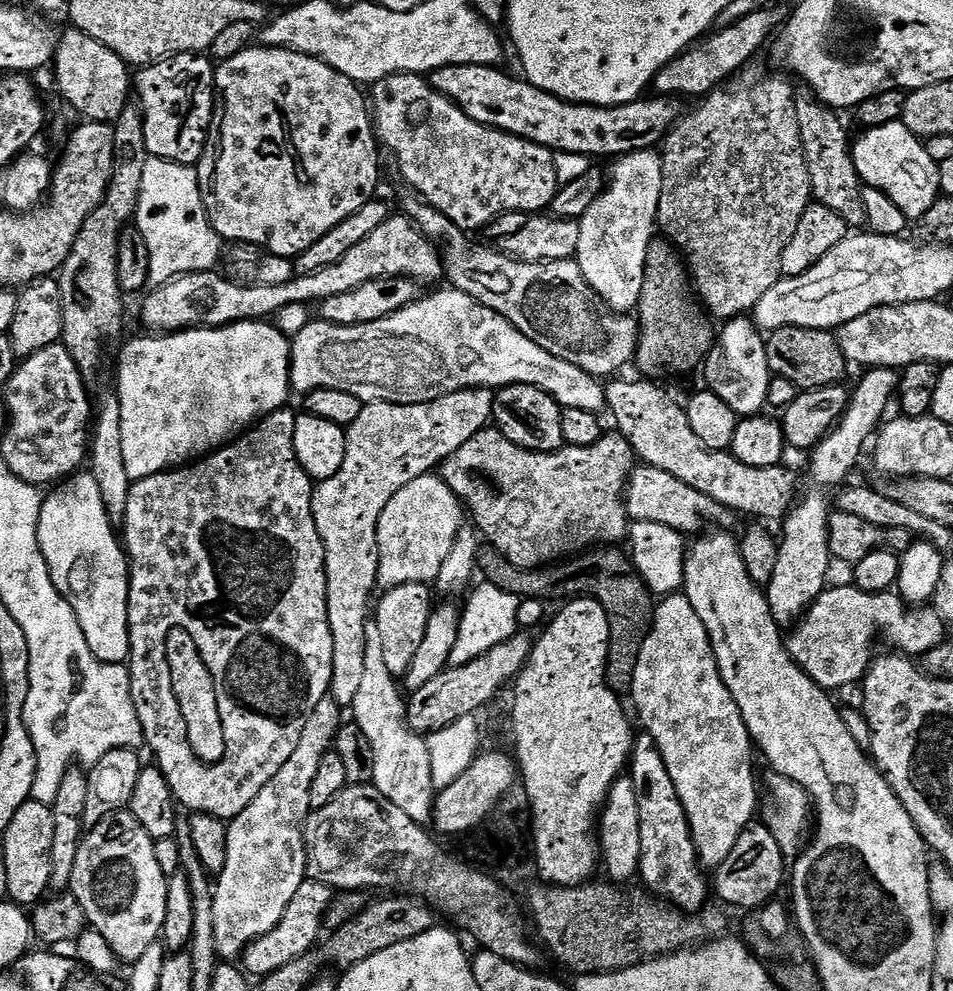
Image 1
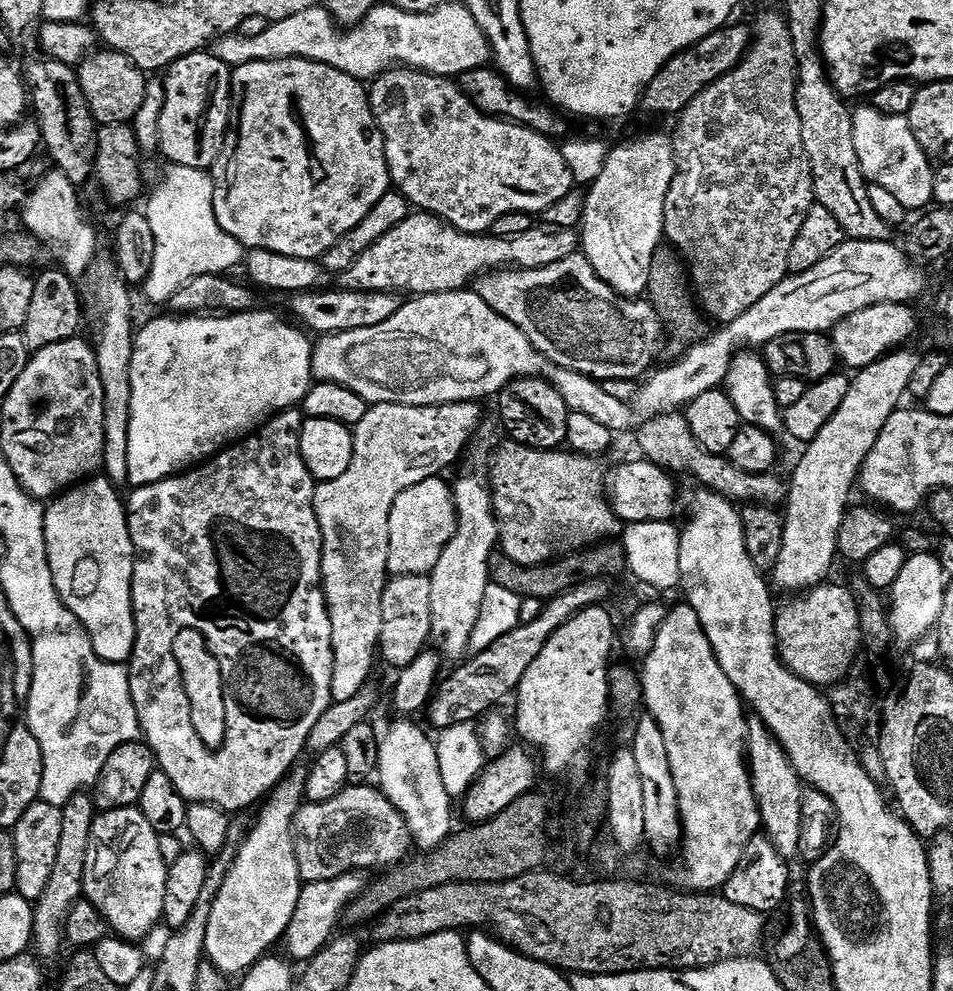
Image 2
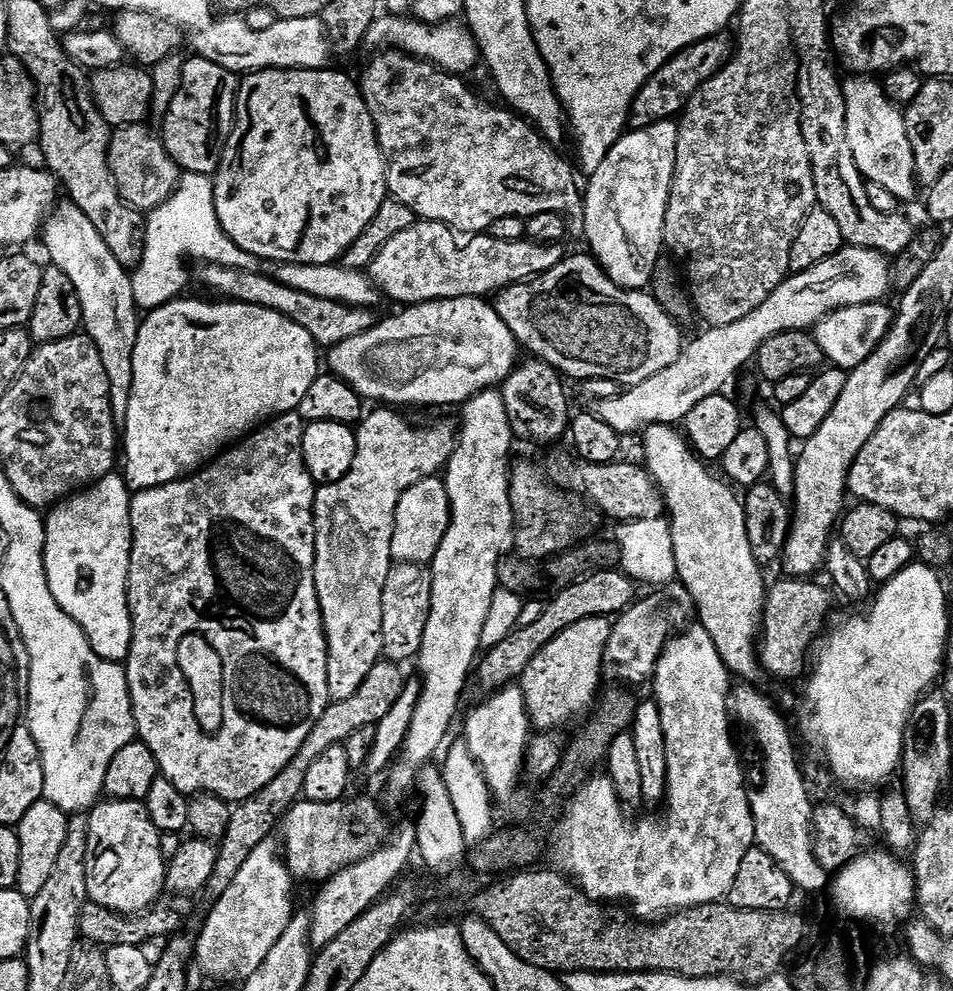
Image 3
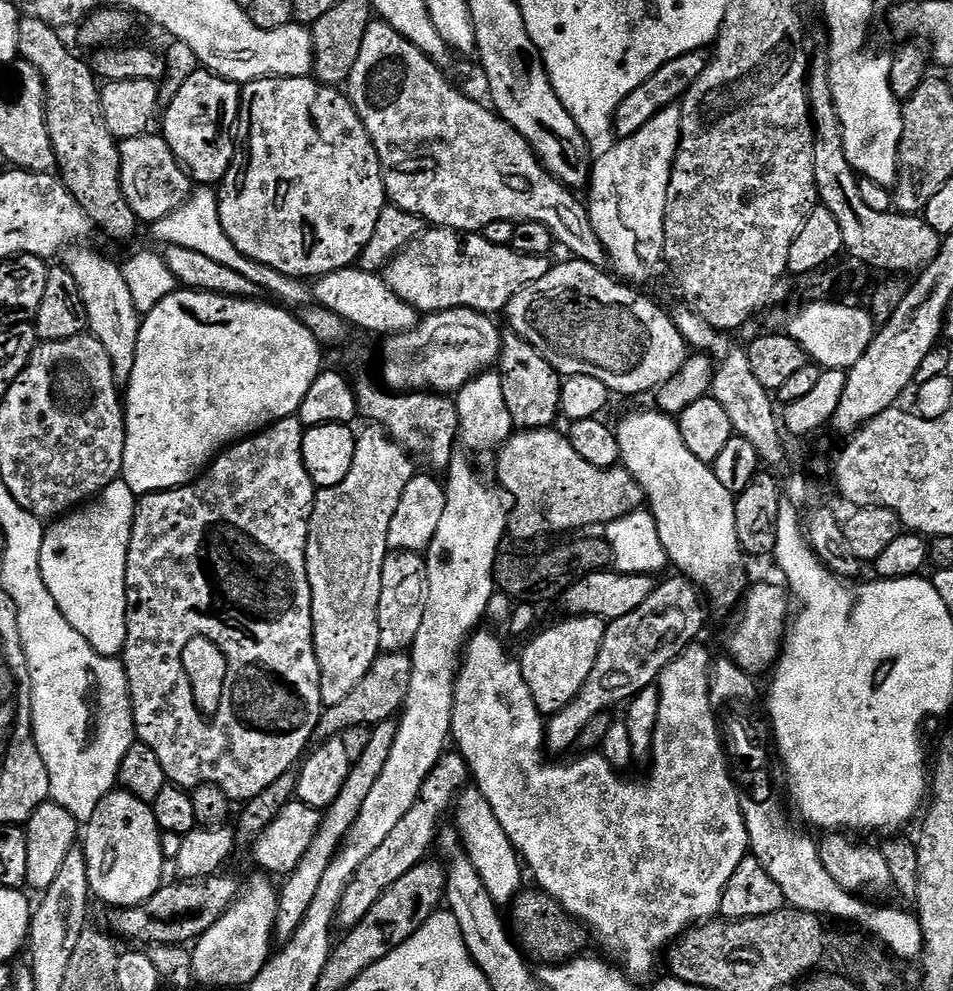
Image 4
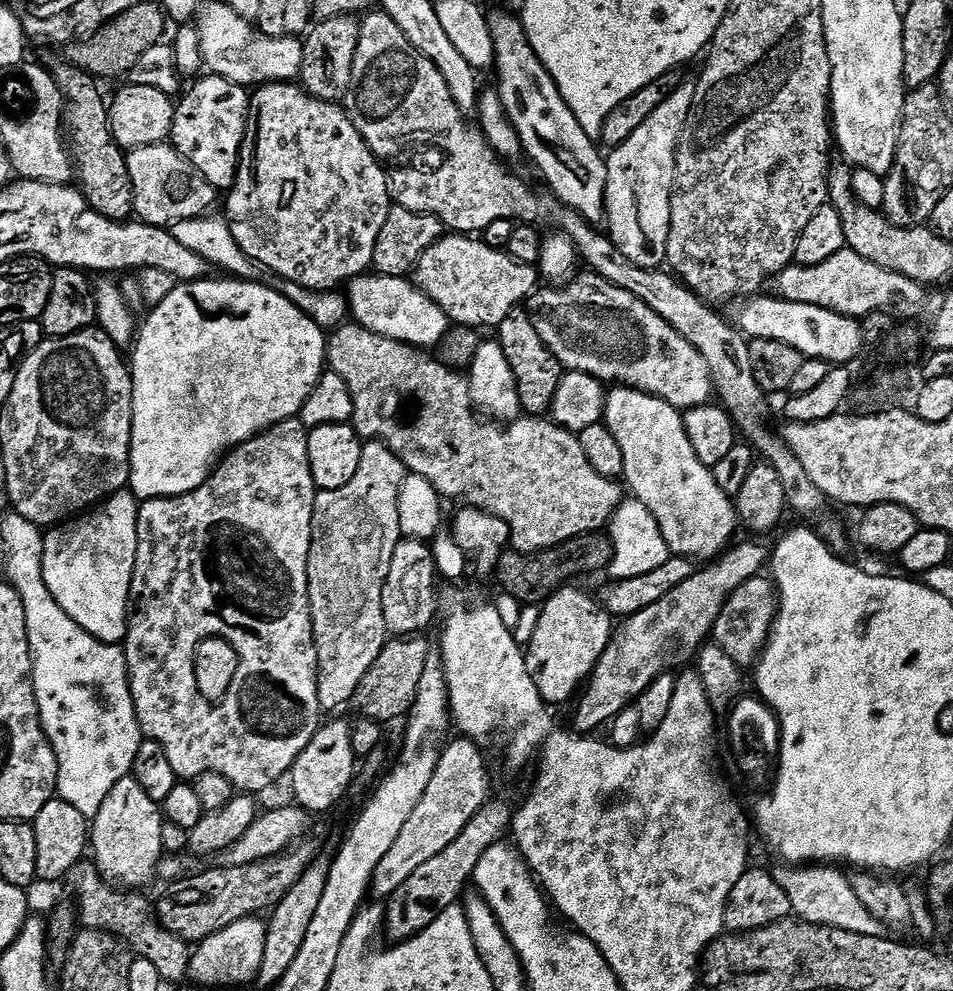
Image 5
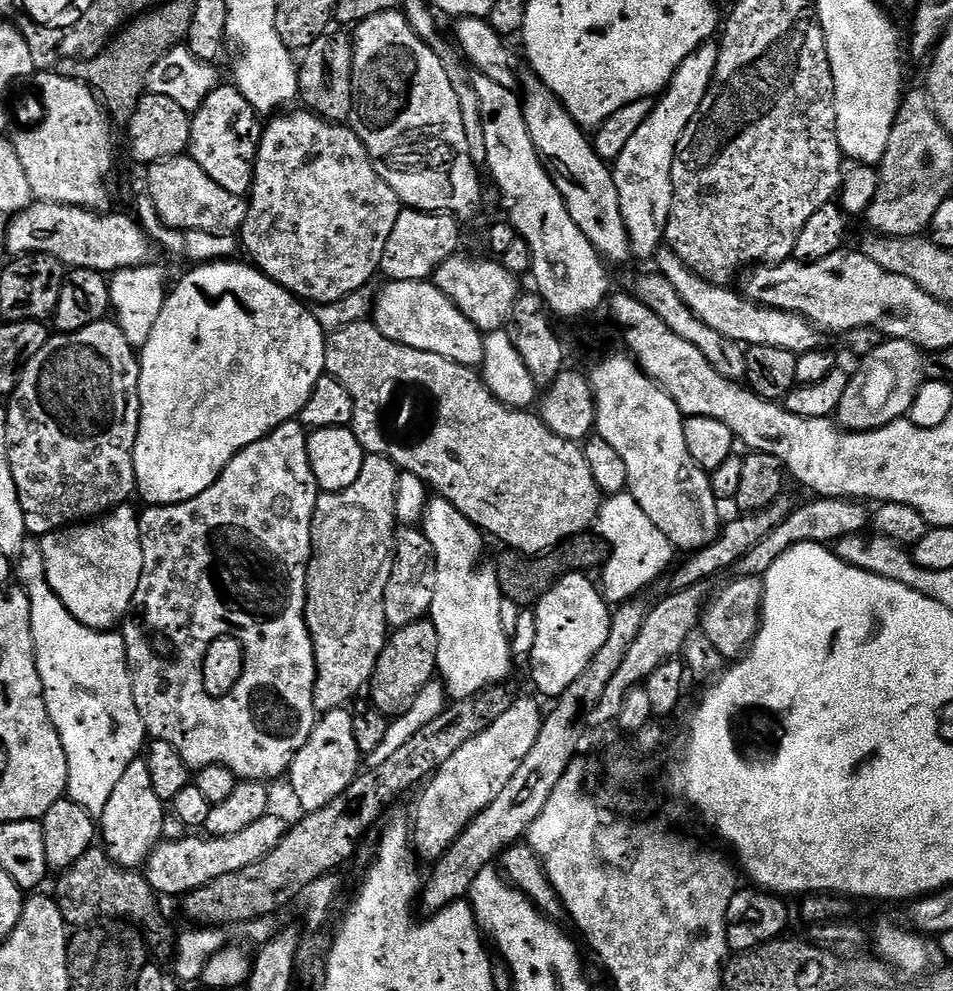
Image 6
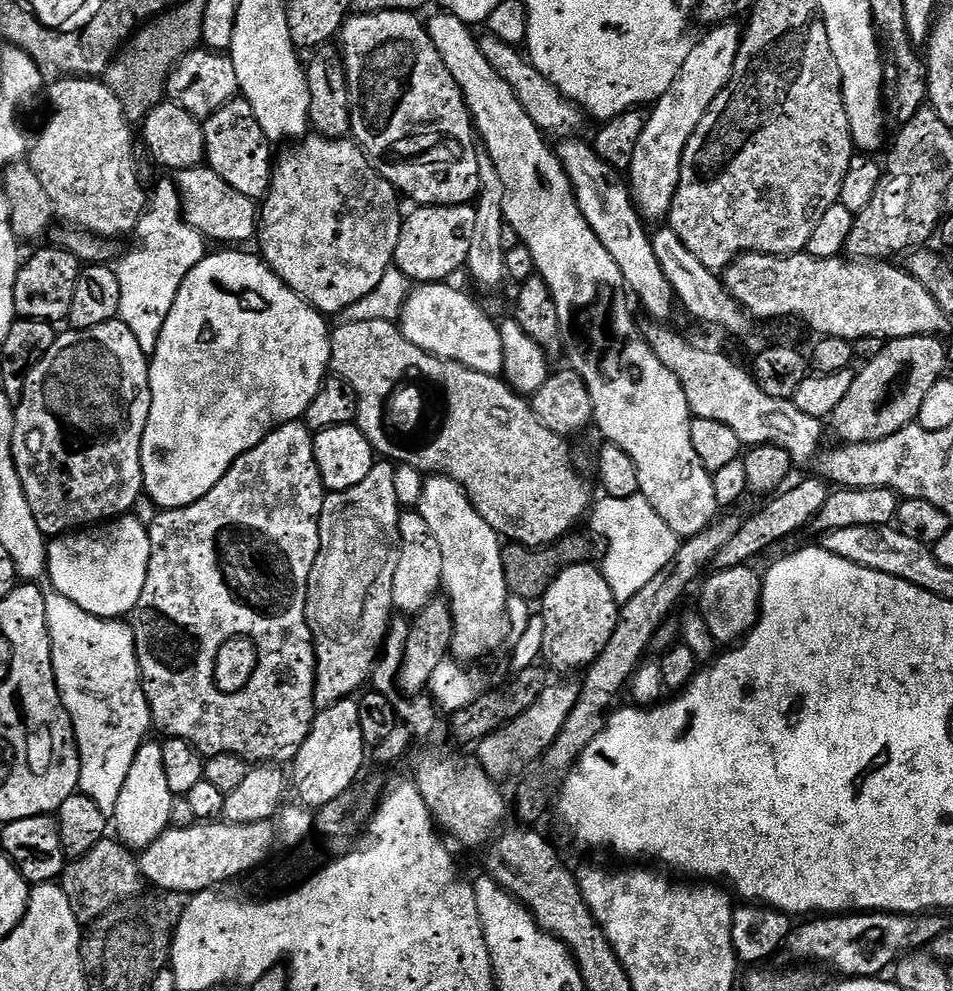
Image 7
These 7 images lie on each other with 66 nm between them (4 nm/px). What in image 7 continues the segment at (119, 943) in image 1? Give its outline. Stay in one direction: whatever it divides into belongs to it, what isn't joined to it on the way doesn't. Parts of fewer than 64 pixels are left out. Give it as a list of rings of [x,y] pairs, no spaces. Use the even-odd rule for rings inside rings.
[[[145,742],[141,744],[136,752],[134,762],[126,774],[126,780],[122,786],[122,790],[118,794],[118,798],[111,805],[112,816],[110,812],[110,824],[111,827],[112,824],[116,827],[116,833],[114,833],[115,839],[119,841],[120,844],[132,850],[143,850],[147,848],[149,844],[154,843],[154,841],[169,827],[172,819],[173,799],[173,793],[168,790],[166,774],[164,773],[163,747],[161,747],[159,743],[151,744],[151,742]]]

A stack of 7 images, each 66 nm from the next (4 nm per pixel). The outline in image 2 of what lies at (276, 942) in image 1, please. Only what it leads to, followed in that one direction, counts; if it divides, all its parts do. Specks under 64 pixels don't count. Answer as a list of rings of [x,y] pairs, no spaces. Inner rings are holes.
[[[347,872],[338,878],[319,880],[313,884],[305,883],[300,890],[297,908],[282,937],[282,945],[284,944],[285,950],[289,952],[287,955],[293,961],[313,960],[324,949],[324,945],[333,939],[334,933],[337,931],[335,928],[341,923],[340,914],[346,905],[363,891],[365,885],[365,877],[358,872]]]

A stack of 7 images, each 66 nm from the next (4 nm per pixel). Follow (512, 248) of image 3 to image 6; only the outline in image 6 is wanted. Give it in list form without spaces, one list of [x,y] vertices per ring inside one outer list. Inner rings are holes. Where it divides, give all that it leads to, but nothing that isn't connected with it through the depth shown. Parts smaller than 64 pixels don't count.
[[[462,254],[446,258],[434,273],[434,283],[438,290],[484,334],[501,331],[507,325],[516,299],[522,292],[522,288],[516,285],[516,280],[518,280],[517,273],[506,270],[503,263],[471,260]]]

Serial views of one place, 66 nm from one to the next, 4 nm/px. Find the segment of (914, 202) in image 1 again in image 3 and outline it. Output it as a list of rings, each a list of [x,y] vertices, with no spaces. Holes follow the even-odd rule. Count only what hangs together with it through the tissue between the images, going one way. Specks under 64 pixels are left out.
[[[853,75],[852,80],[845,79],[844,97],[846,98],[846,138],[850,142],[850,154],[854,154],[854,162],[858,166],[865,181],[877,183],[888,190],[896,202],[912,200],[918,189],[918,177],[914,166],[914,150],[910,146],[910,138],[906,134],[904,112],[888,99],[884,93],[884,85],[879,79]]]

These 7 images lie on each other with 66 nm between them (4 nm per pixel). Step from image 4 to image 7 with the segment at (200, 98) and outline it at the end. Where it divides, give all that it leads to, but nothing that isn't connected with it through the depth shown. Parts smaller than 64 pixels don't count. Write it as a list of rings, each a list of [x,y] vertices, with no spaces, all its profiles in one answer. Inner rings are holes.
[[[243,98],[222,105],[202,124],[203,155],[214,174],[238,194],[251,198],[265,195],[270,179],[270,160],[263,130],[252,116],[251,106]]]

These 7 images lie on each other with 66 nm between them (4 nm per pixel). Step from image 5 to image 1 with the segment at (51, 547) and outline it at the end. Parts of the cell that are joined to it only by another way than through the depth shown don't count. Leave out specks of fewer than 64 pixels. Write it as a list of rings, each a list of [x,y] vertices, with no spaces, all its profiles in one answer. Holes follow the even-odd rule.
[[[81,470],[61,480],[51,489],[52,493],[44,496],[44,505],[40,507],[38,522],[38,542],[42,554],[46,558],[46,566],[50,578],[60,595],[68,601],[78,622],[82,626],[82,634],[86,634],[86,642],[94,654],[107,664],[123,665],[132,655],[130,630],[128,629],[128,589],[130,587],[130,565],[121,537],[114,529],[114,521],[108,517],[106,502],[102,502],[102,490],[98,490],[98,482],[91,471]]]

